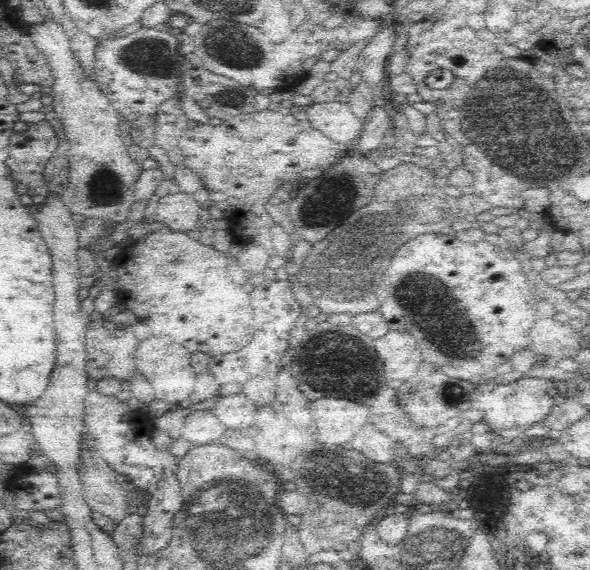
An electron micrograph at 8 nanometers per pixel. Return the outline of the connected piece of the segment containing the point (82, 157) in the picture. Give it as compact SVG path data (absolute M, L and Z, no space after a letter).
M49 17L24 33L35 48L45 56L53 75L53 86L47 90L53 101L56 118L64 126L70 142L70 171L62 201L74 215L112 220L120 225L133 206L133 185L142 168L127 152L127 140L120 138L119 116L98 84L84 72L71 48L72 35Z

